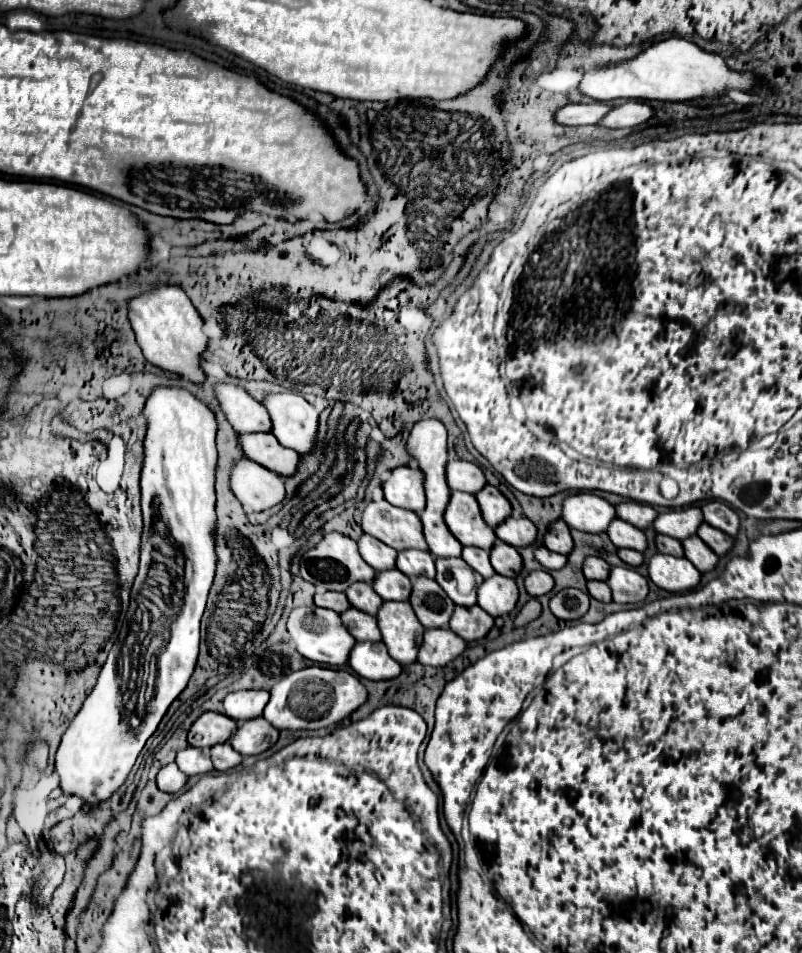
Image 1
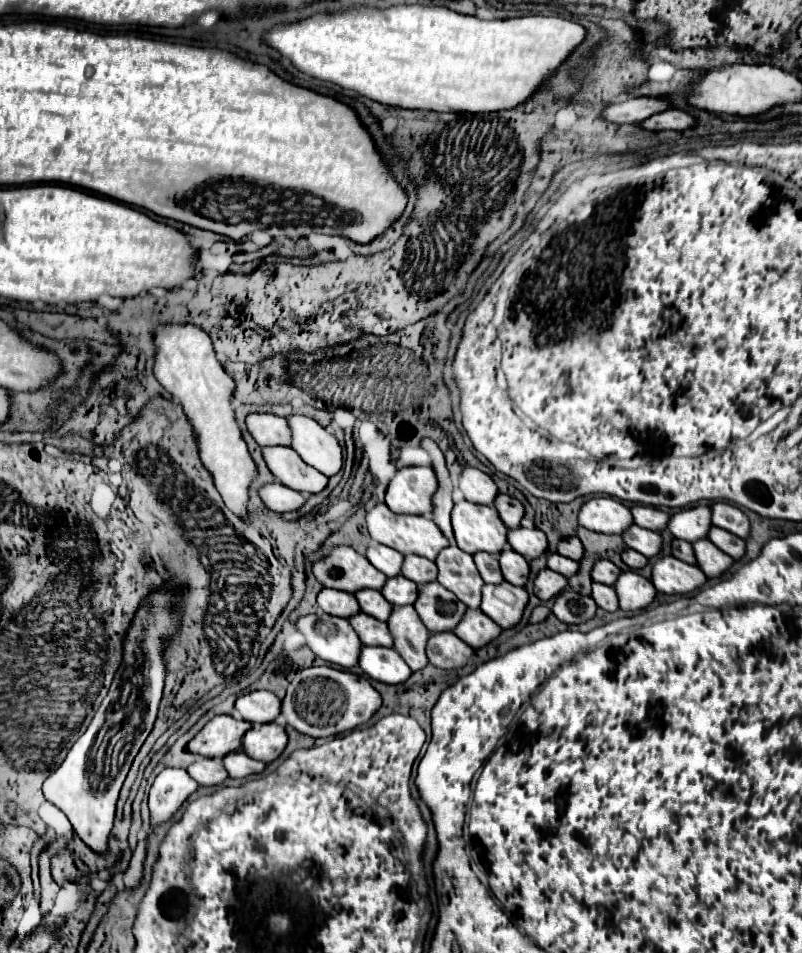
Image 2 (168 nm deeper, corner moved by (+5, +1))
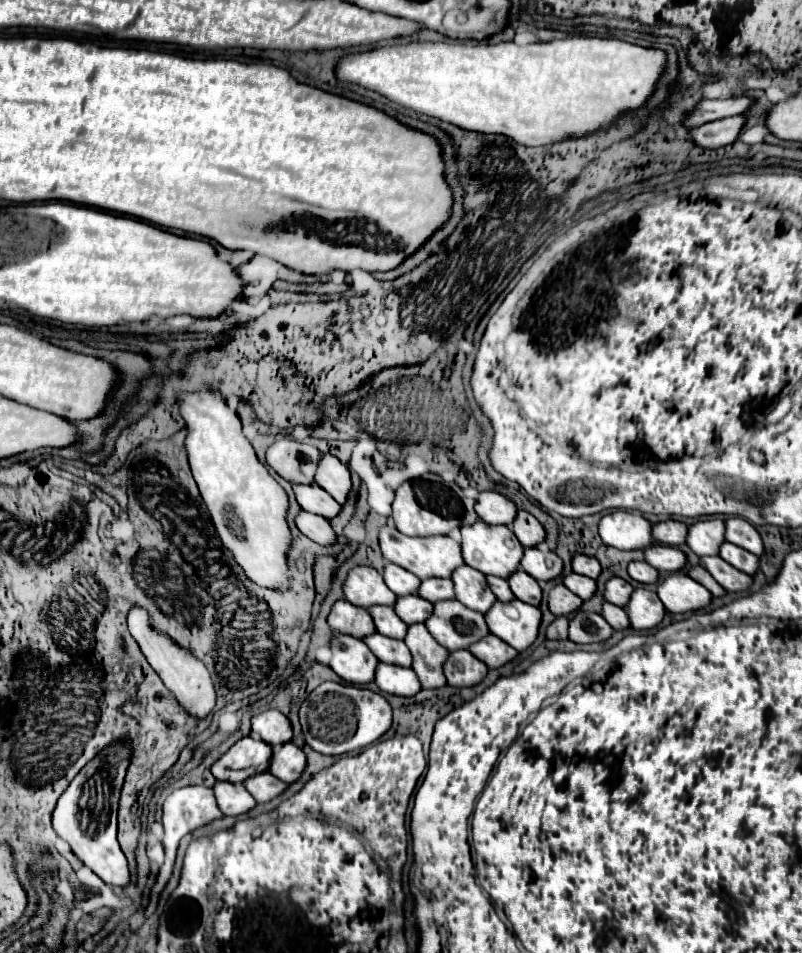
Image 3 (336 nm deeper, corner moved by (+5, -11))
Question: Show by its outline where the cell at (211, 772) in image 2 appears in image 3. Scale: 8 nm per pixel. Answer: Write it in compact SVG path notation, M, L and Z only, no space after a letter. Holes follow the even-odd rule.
M216 782L214 786L218 808L226 816L240 816L250 812L256 806L256 800L246 792L244 784L230 784L230 782Z

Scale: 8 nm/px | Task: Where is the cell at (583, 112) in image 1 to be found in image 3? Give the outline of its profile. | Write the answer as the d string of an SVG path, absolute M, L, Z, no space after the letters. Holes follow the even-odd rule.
M734 96L730 100L710 100L704 98L700 102L700 106L692 112L692 116L688 116L686 124L688 126L702 126L704 122L714 122L720 118L728 118L728 116L736 116L736 114L744 114L756 100L752 96Z

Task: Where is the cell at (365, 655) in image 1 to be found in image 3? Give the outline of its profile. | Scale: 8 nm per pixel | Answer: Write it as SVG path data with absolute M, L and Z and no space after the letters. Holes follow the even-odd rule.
M390 664L378 666L376 684L382 692L396 696L414 696L422 690L422 684L418 684L418 676L412 668L390 666Z

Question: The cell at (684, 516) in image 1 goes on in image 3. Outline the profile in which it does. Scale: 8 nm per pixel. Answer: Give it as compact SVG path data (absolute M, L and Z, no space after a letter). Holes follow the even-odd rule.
M722 518L700 520L690 526L686 544L698 556L714 556L714 554L718 554L718 548L726 542L724 532L726 532L726 524Z

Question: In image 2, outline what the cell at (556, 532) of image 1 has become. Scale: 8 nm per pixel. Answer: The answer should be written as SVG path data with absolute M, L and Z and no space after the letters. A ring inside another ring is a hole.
M570 536L566 540L560 540L558 542L558 554L566 556L566 558L572 558L572 560L580 560L582 558L582 542L576 538L576 536Z

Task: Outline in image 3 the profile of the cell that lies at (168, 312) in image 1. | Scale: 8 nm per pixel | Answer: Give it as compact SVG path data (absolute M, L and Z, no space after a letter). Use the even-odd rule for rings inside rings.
M202 390L182 396L180 412L188 424L186 450L192 476L200 488L218 538L222 540L222 548L230 552L250 582L286 592L290 588L286 558L294 540L286 522L286 490L256 458L252 444L242 434L240 418L226 406L218 392Z

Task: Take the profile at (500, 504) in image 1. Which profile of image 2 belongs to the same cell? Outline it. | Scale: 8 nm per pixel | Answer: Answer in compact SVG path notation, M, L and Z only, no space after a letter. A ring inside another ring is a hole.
M498 494L494 500L494 508L498 512L498 516L502 518L502 522L506 524L506 528L518 528L520 520L524 516L524 508L516 498L510 498L506 494Z

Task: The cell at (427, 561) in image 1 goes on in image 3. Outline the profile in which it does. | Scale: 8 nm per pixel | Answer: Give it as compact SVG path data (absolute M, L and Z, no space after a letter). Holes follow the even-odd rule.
M428 578L422 582L418 596L426 598L432 604L436 604L438 600L452 600L454 598L454 582L446 580L446 578Z

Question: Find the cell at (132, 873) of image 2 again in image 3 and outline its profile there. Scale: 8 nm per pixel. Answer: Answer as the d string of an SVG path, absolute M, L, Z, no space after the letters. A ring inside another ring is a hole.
M184 786L184 788L174 790L174 792L166 798L166 802L164 802L164 816L162 816L162 824L164 824L164 838L162 838L162 844L164 844L165 850L164 866L162 866L162 870L160 870L160 874L158 874L156 886L152 888L152 902L150 902L150 904L154 904L154 902L158 900L160 892L166 888L166 884L168 884L168 880L170 880L170 876L172 876L172 868L174 868L174 860L176 860L178 842L180 842L186 834L190 834L190 832L194 832L194 830L198 830L198 828L202 828L202 826L206 826L206 824L210 824L212 820L218 820L218 818L222 818L222 816L224 816L224 814L218 810L218 804L216 804L216 800L214 800L212 788L206 788L206 786Z

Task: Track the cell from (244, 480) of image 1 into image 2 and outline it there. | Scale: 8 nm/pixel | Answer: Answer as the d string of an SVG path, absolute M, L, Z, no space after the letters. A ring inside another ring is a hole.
M270 482L260 486L258 496L262 500L262 504L272 510L272 512L288 512L288 510L296 510L304 504L304 494L280 484L280 482Z

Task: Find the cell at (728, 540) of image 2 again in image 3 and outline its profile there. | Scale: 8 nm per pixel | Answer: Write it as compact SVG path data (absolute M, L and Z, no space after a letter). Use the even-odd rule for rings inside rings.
M724 542L724 544L722 544L720 556L722 556L728 564L732 564L734 568L738 568L738 570L750 574L750 576L756 574L758 564L760 564L760 558L758 558L756 554L744 550L744 548L740 548L740 546L734 546L734 544L730 544L730 542Z

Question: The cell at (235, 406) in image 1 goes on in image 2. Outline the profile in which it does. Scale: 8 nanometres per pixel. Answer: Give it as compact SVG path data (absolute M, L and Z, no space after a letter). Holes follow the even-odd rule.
M252 412L246 416L246 428L260 446L290 446L290 430L280 416Z

